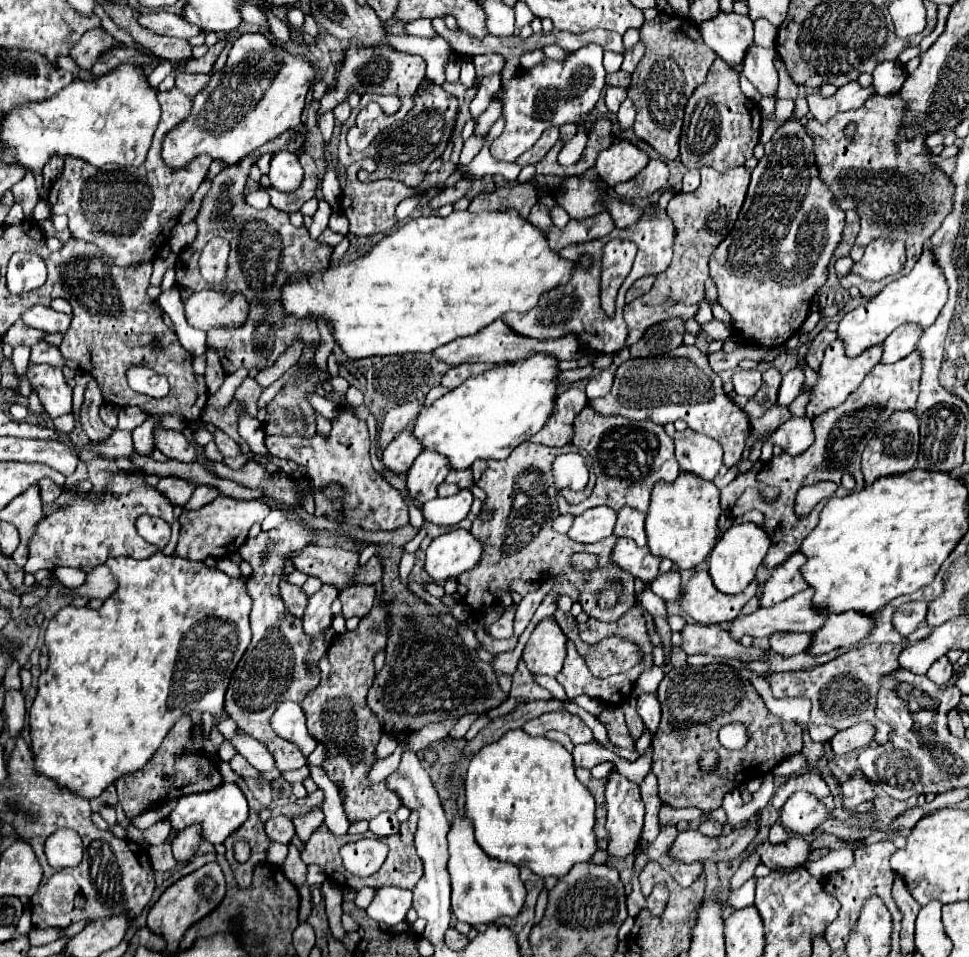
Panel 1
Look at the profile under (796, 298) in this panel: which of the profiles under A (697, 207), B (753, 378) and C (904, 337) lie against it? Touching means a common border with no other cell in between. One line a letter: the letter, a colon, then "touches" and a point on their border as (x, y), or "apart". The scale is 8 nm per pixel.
A: touches (732, 227)
B: apart
C: apart

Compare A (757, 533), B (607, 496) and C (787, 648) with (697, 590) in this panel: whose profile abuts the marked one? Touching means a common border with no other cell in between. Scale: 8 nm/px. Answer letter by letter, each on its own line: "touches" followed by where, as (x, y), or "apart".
A: touches (718, 589)
B: apart
C: apart

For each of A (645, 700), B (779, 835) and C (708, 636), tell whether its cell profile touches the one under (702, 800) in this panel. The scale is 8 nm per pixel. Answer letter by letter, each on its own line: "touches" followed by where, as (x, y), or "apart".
A: touches (660, 712)
B: apart
C: touches (730, 660)

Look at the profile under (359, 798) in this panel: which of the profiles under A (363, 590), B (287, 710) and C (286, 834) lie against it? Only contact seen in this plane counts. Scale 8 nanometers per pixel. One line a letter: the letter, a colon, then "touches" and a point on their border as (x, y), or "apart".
A: touches (369, 612)
B: touches (306, 723)
C: apart

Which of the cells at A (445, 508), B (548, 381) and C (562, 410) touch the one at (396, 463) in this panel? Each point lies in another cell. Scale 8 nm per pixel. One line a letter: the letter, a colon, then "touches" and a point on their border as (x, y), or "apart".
A: apart
B: touches (415, 439)
C: apart

